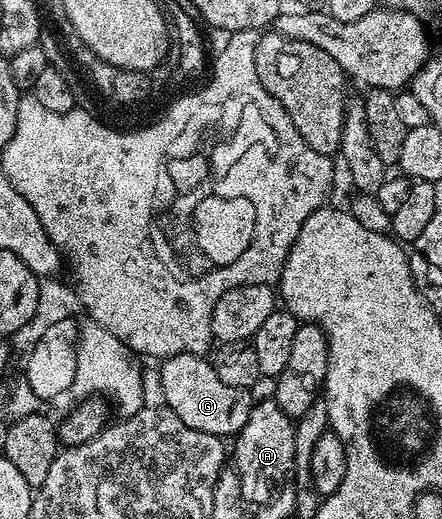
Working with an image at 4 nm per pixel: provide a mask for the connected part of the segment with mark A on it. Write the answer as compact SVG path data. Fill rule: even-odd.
M272 397L255 402L244 429L233 440L234 447L232 443L232 467L240 479L254 481L254 485L262 479L286 479L286 495L294 492L294 424Z

